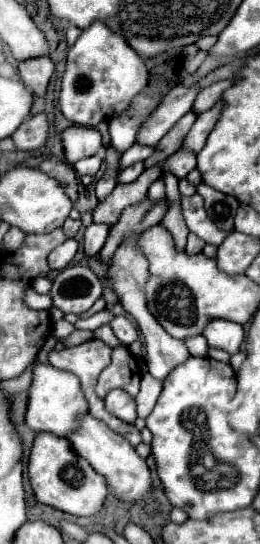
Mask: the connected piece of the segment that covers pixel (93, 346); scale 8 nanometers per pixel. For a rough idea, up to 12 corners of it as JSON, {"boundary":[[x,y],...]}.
{"boundary":[[99,339],[49,353],[55,369],[75,373],[89,413],[141,443],[135,425],[107,413],[95,393],[99,373],[111,363],[111,347]]}

